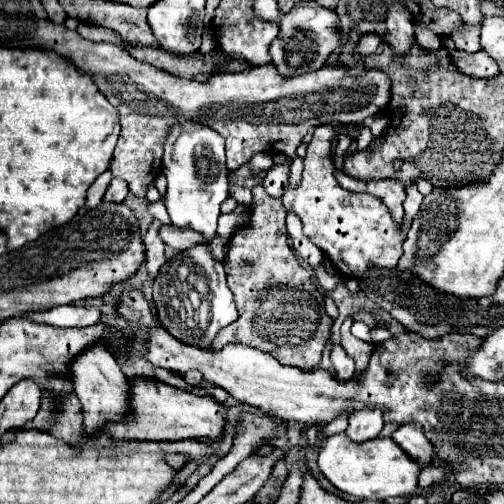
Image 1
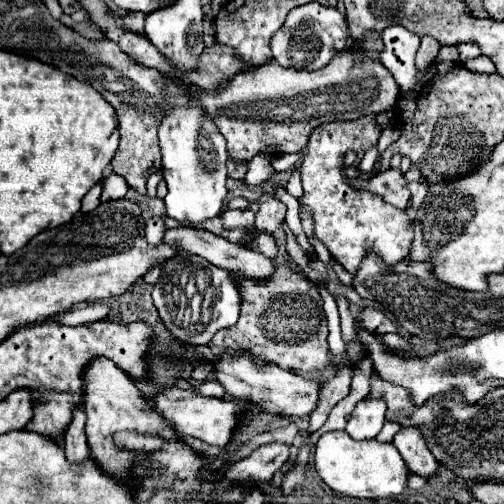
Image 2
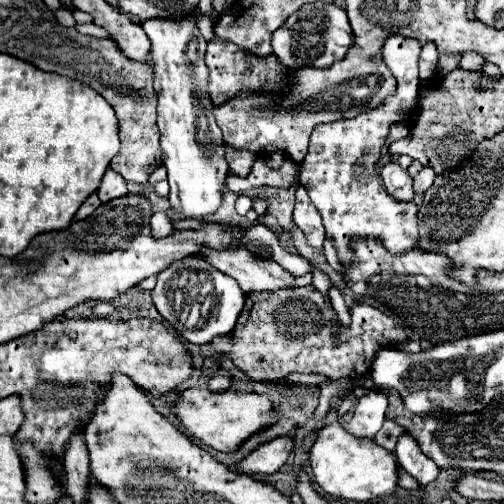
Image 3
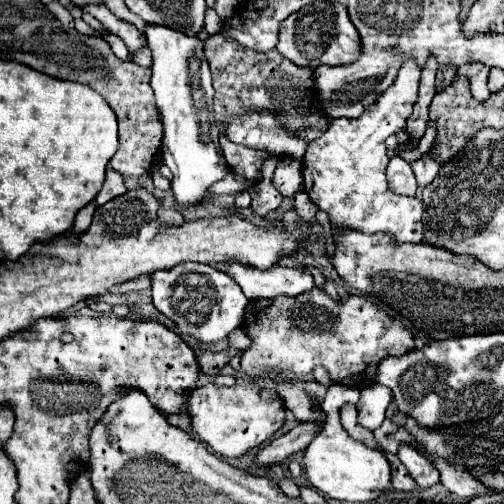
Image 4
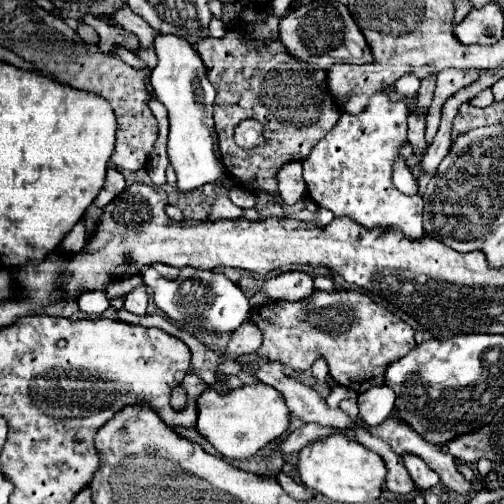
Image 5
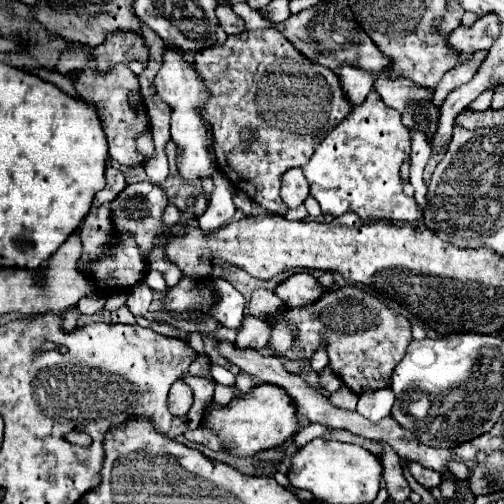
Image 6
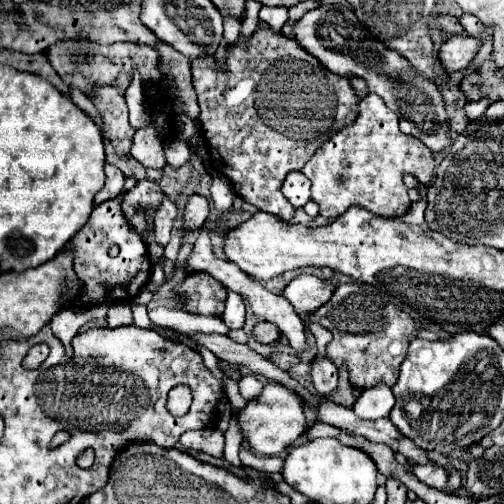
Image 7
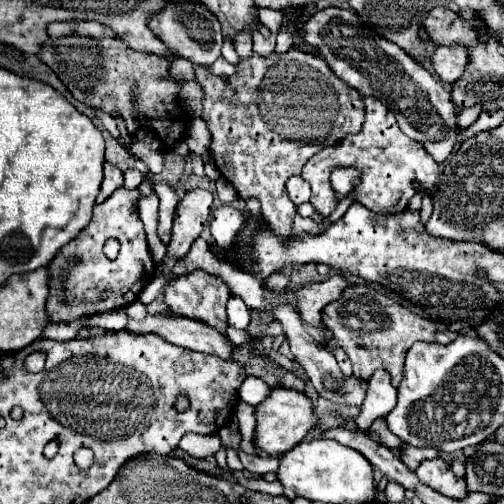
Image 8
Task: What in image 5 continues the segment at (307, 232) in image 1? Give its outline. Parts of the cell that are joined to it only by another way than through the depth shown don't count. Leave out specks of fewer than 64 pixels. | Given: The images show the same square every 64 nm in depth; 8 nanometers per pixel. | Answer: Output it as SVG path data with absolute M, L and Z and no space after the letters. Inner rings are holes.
M406 74L394 84L394 90L404 98L412 98L412 96L416 96L418 86L420 86L420 80L414 74ZM380 92L372 96L368 108L360 116L340 116L336 126L310 150L308 158L302 162L303 178L308 186L308 196L320 206L334 212L334 216L348 216L356 224L372 228L398 228L410 240L420 240L424 236L422 228L422 198L400 194L392 186L392 164L398 158L400 144L406 142L406 118L410 108L406 100L390 100L388 94Z

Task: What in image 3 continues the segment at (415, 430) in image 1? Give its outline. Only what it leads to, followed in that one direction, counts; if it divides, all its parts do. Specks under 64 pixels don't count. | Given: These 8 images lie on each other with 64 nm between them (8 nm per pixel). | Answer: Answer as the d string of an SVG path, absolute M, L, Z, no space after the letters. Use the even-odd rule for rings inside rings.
M404 432L400 438L398 438L398 444L396 444L396 456L398 456L398 462L400 466L412 474L422 486L430 484L432 480L436 480L440 468L436 466L436 462L432 458L428 458L422 450L420 450L420 444L416 442L416 438L410 434L410 432Z

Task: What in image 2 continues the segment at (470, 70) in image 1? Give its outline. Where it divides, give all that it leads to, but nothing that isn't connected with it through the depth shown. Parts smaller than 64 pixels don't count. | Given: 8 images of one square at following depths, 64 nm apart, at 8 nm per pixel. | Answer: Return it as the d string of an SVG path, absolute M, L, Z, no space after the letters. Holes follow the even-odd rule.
M484 54L466 60L462 66L468 68L468 70L474 70L474 72L480 72L480 74L494 74L494 72L496 72L492 60L490 60L488 56L484 56Z

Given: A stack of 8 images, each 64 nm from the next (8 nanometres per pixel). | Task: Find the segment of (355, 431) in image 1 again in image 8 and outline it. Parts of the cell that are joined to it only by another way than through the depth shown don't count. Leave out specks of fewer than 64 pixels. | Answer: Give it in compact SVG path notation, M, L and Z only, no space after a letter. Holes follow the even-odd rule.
M374 372L372 380L368 382L366 398L360 406L358 414L358 428L366 430L370 422L376 418L386 416L396 406L396 388L388 380L388 372Z

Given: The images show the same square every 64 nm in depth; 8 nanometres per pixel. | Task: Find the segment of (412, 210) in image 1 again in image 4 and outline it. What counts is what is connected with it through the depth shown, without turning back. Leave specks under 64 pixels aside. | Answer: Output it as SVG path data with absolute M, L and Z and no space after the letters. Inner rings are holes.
M424 156L424 158L416 160L416 162L410 162L410 166L412 166L412 172L416 174L418 184L430 184L436 178L438 170L440 170L440 164L434 162L428 156Z

